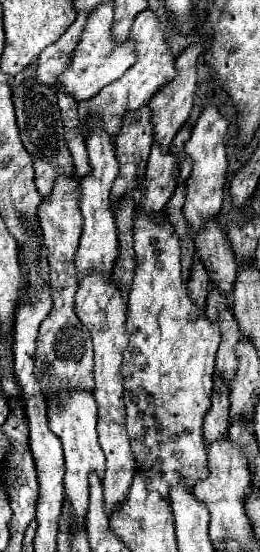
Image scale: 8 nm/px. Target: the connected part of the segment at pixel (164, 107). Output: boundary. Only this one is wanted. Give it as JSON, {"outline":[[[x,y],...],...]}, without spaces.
{"outline":[[[200,45],[188,47],[178,59],[176,59],[176,71],[178,75],[160,91],[156,93],[156,97],[152,97],[152,101],[148,103],[150,111],[152,111],[152,129],[154,129],[154,141],[160,145],[160,149],[164,153],[168,153],[170,143],[174,139],[174,135],[178,133],[178,129],[186,123],[192,103],[194,103],[194,93],[196,93],[196,61],[198,55],[202,53]]]}

